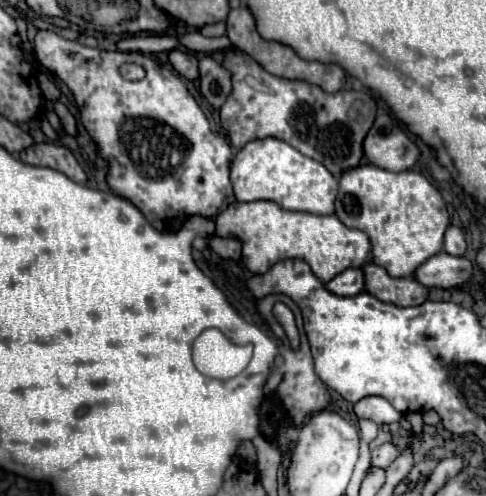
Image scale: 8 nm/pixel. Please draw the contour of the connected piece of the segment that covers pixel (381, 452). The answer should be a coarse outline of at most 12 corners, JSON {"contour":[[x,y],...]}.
{"contour":[[382,444],[372,450],[372,464],[386,468],[400,454],[398,446]]}

